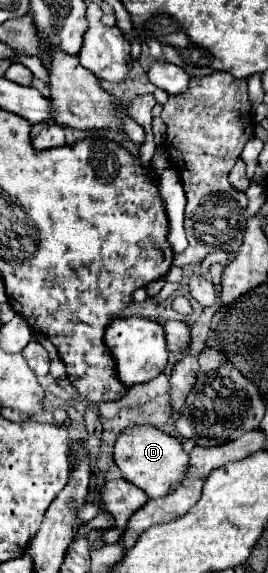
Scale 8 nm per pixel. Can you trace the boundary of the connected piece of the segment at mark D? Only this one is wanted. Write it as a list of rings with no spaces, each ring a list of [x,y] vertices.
[[[135,426],[127,428],[115,444],[115,462],[123,472],[123,478],[141,488],[149,498],[161,498],[173,492],[183,482],[189,470],[189,452],[183,448],[183,440],[169,436],[157,428]]]

